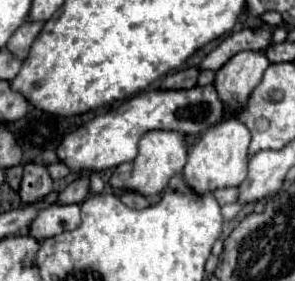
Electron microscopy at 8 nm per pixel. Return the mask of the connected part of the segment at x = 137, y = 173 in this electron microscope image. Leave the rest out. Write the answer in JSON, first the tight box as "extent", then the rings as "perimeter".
{"extent":[110,131,186,195],"perimeter":[[[148,131],[140,137],[140,151],[138,157],[128,163],[128,165],[120,165],[116,167],[116,171],[112,173],[110,185],[116,189],[130,189],[130,191],[138,191],[142,195],[158,195],[168,187],[168,181],[182,173],[184,163],[186,163],[186,141],[182,133],[176,131]]]}

